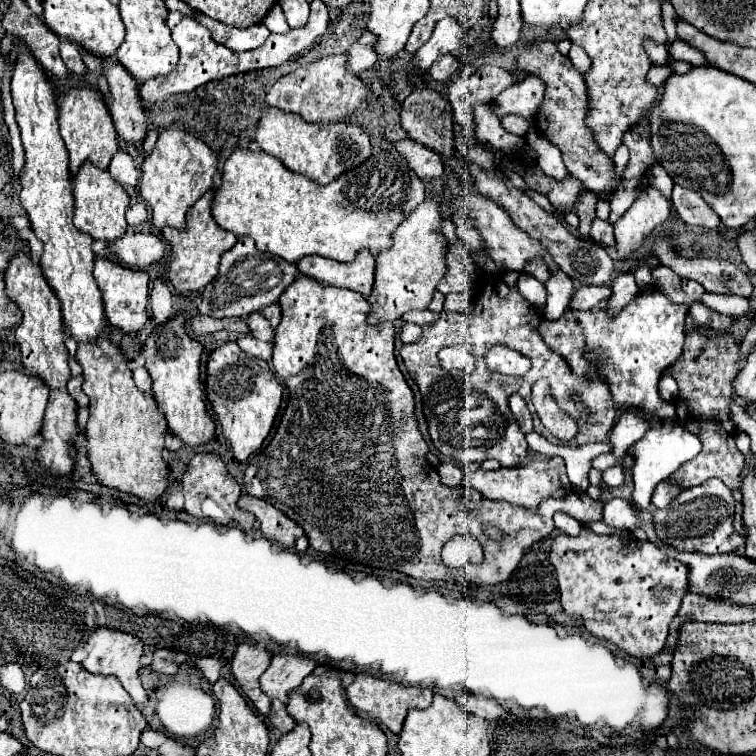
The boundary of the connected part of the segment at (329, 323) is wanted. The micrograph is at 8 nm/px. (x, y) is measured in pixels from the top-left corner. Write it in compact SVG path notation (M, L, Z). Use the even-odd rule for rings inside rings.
M298 276L280 296L278 304L282 306L282 322L278 324L272 342L272 364L278 380L282 380L292 394L276 434L260 454L250 458L248 470L244 472L244 488L250 496L270 502L288 518L296 520L304 528L314 550L332 556L338 554L372 568L398 570L418 580L460 582L470 578L464 570L458 572L444 566L440 552L454 534L470 534L490 544L490 548L484 548L484 562L474 566L478 584L500 584L510 578L522 556L536 542L552 534L554 512L566 512L582 524L602 518L604 504L592 500L588 494L546 500L540 504L538 512L528 512L506 500L488 500L468 486L448 488L440 484L438 472L434 472L426 460L428 444L422 438L414 416L414 394L394 356L394 324L368 324L366 318L370 306L362 294L324 286L308 276ZM486 526L498 526L508 536L490 540L484 534Z

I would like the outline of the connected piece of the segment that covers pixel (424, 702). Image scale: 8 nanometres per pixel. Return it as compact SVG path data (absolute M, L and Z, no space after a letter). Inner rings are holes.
M360 672L360 674L356 674L354 682L346 688L346 698L356 710L366 712L370 718L376 718L376 722L384 724L390 732L400 734L400 730L404 726L404 718L406 718L410 708L428 708L430 706L432 690L418 688L418 686L400 686L396 682L390 682L390 680L374 678L368 672Z

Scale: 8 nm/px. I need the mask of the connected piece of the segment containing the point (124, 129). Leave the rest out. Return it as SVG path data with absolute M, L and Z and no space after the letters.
M80 50L84 64L92 74L100 74L108 80L112 92L112 120L116 132L130 144L140 144L146 136L146 120L144 110L138 100L134 78L120 66L120 62L112 58L96 58L96 54L88 54L88 50Z

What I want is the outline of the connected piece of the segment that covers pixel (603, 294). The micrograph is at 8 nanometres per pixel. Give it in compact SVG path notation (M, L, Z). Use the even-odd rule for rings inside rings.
M582 286L570 300L570 310L592 310L612 298L610 286Z

